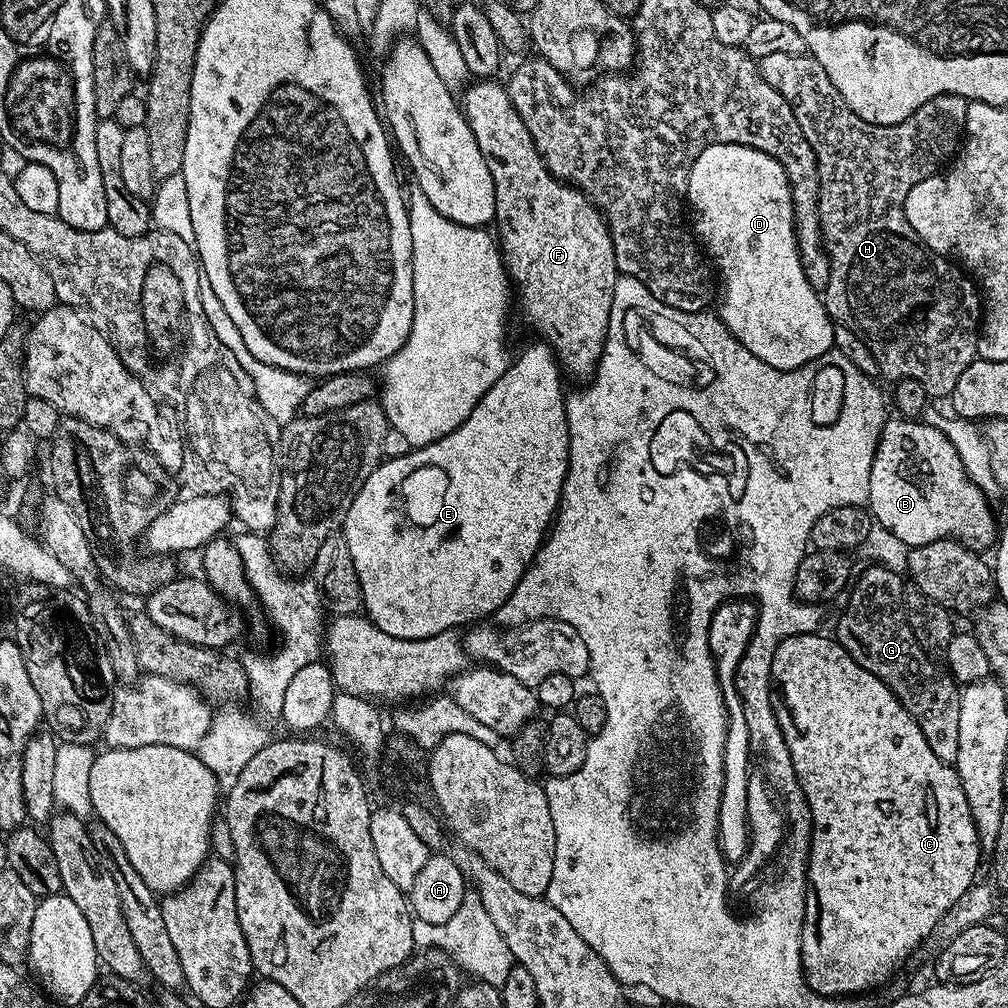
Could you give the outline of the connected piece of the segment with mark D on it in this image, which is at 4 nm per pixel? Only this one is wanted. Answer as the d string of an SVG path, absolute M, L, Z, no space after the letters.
M713 142L696 155L688 175L686 204L697 241L710 257L719 279L720 276L724 279L718 307L720 321L727 326L730 334L734 334L734 338L738 338L743 348L754 354L754 358L762 358L766 366L785 372L812 364L814 358L833 351L834 321L824 309L821 293L810 286L806 270L802 270L792 187L786 178L786 170L769 152L751 143L743 143Z

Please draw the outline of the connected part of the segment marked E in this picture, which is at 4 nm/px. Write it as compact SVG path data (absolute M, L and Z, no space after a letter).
M535 342L535 343L536 343L536 344L532 344L532 345L530 345L530 346L529 346L529 348L528 348L528 349L526 349L526 350L525 350L525 352L524 352L524 353L522 353L522 354L521 354L521 356L520 356L520 357L518 357L518 358L517 358L517 360L516 360L516 357L515 357L515 359L513 359L513 360L512 360L512 361L511 361L511 363L509 363L509 365L508 365L508 368L507 368L507 369L506 369L506 370L505 370L505 372L504 372L504 373L503 373L503 374L502 374L502 378L498 378L498 382L494 382L494 386L490 386L490 390L486 390L486 394L485 394L485 395L484 395L484 397L482 397L482 398L481 398L481 399L480 399L480 400L479 400L479 402L477 402L477 404L476 404L476 405L475 405L475 406L474 406L474 410L470 410L470 418L466 418L466 422L462 422L462 426L458 426L458 430L454 430L454 431L453 431L453 432L451 432L451 433L450 433L450 434L446 434L446 438L442 438L442 439L441 439L441 440L439 440L439 441L438 441L438 442L434 442L434 443L433 443L433 444L427 444L427 445L426 445L426 446L422 446L422 447L421 447L421 448L412 448L412 449L411 449L411 450L408 450L408 453L406 453L406 454L405 454L405 456L396 456L396 457L394 457L394 458L393 458L393 460L388 460L388 459L385 459L385 460L384 460L384 461L383 461L383 462L382 462L382 463L380 463L380 465L378 465L378 467L376 467L376 469L375 469L375 470L374 470L374 471L373 471L373 472L372 472L372 473L371 473L371 474L370 474L370 478L366 478L366 482L362 482L362 490L358 490L358 494L357 494L357 495L356 495L356 497L355 497L355 498L354 498L354 502L350 502L350 510L349 510L349 511L348 511L348 512L347 512L347 514L346 514L346 515L345 515L345 516L344 516L344 522L343 522L343 525L342 525L342 533L343 533L343 534L344 534L344 536L345 536L345 540L346 540L346 544L347 544L347 545L348 545L348 547L349 547L349 556L350 556L350 558L352 558L352 559L353 559L353 564L354 564L354 570L356 570L356 571L357 571L357 576L358 576L358 582L360 582L360 583L361 583L361 598L362 598L362 600L363 600L363 605L362 605L362 608L363 608L363 611L364 611L364 612L365 612L365 613L366 613L366 615L367 615L367 617L368 617L368 619L369 619L369 620L371 620L371 621L372 621L372 624L373 624L373 626L375 626L375 627L376 627L376 628L377 628L377 629L378 629L378 630L382 630L382 631L383 631L383 632L385 632L385 633L386 633L386 634L390 634L390 635L391 635L391 636L393 636L393 637L394 637L394 638L402 638L402 639L403 639L403 640L421 640L421 639L422 639L422 638L430 638L430 637L431 637L431 636L437 636L437 635L438 635L438 634L442 634L442 633L443 633L443 632L452 632L452 631L453 631L453 630L456 630L456 627L458 627L458 626L459 626L459 624L468 624L468 623L469 623L469 624L468 624L468 625L471 625L471 624L472 624L472 623L473 623L473 622L476 622L476 621L472 621L472 622L471 622L471 620L476 620L476 619L478 619L478 618L479 618L479 616L488 616L488 617L491 617L491 616L492 616L492 615L493 615L493 614L495 614L495 613L496 613L496 611L498 611L498 610L499 610L499 608L500 608L500 607L501 607L501 606L502 606L502 602L506 602L506 598L510 598L510 594L511 594L511 593L512 593L512 591L513 591L513 590L514 590L514 586L518 586L518 582L519 582L519 581L520 581L520 579L521 579L521 578L522 578L522 574L523 574L523 573L524 573L524 571L525 571L525 570L527 570L527 569L528 569L528 565L529 565L529 564L531 564L531 563L532 563L532 559L533 559L533 558L534 558L534 557L536 557L536 551L538 551L538 549L539 549L539 548L540 548L540 546L541 546L541 544L543 544L543 543L544 543L544 541L545 541L545 539L546 539L546 533L547 533L547 532L548 532L548 531L549 531L549 528L550 528L550 525L551 525L551 524L552 524L552 523L553 523L553 520L554 520L554 517L555 517L555 515L556 515L556 513L557 513L557 511L558 511L558 509L559 509L559 507L560 507L560 495L561 495L561 494L562 494L562 490L563 490L563 489L564 489L564 479L565 479L565 478L566 478L566 474L567 474L567 473L568 473L568 451L569 451L569 450L570 450L570 434L569 434L569 433L568 433L568 415L567 415L567 414L566 414L566 410L565 410L565 409L564 409L564 401L565 401L565 399L566 399L566 392L565 392L565 389L563 389L563 390L562 390L562 389L560 389L560 376L561 376L561 377L562 377L562 369L561 369L561 367L560 367L560 365L559 365L559 363L558 363L558 361L557 361L557 358L556 358L556 354L555 354L555 352L553 352L553 351L552 351L552 349L551 349L551 348L549 348L549 347L548 347L548 345L547 345L547 344L545 344L545 343L543 343L543 342Z

